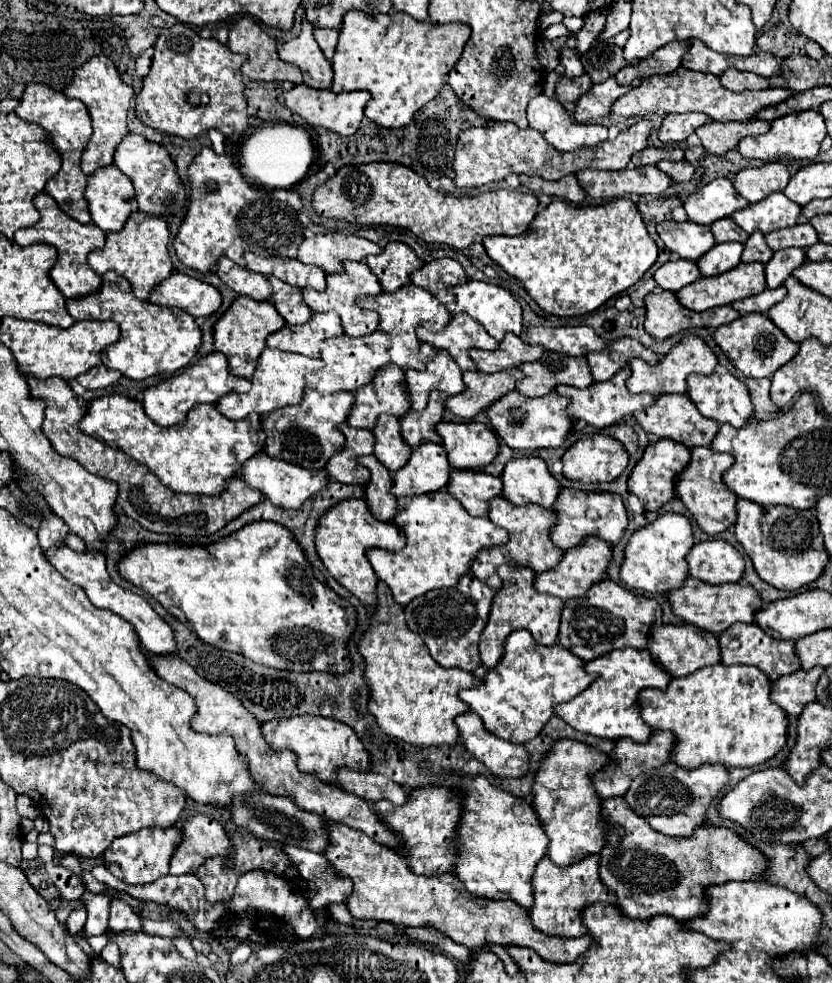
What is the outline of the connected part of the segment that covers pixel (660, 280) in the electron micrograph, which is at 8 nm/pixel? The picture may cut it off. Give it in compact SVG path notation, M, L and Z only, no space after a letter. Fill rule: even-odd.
M669 260L665 262L657 272L655 272L655 282L663 288L663 290L671 290L677 292L683 286L693 284L697 278L701 278L701 272L697 268L697 264L693 260Z

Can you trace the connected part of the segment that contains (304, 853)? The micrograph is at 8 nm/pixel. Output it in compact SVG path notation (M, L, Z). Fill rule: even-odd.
M283 846L283 852L297 866L303 880L313 880L319 888L317 896L309 900L311 910L321 910L329 902L343 902L351 894L351 880L339 878L329 866L323 854L315 854L311 850L303 850L299 846Z

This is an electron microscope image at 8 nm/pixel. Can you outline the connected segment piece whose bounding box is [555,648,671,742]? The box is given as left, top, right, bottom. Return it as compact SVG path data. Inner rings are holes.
M623 648L603 654L587 662L585 670L591 676L597 676L595 682L591 682L581 694L577 694L567 704L555 706L555 714L563 718L571 728L583 734L607 740L631 738L635 742L645 742L651 734L651 728L643 722L637 708L633 708L637 702L637 694L643 688L665 688L671 676L651 658L647 650L635 650L635 648Z

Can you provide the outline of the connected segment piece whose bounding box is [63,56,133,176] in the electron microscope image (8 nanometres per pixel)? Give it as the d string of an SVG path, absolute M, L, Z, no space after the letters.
M95 56L91 60L87 60L83 66L73 70L73 78L71 78L69 84L65 84L63 94L81 100L87 106L89 114L91 114L93 134L91 134L91 140L85 146L85 152L81 156L81 170L87 176L91 176L97 168L107 166L107 164L113 162L113 152L115 152L117 144L129 132L127 130L127 112L129 112L129 106L131 106L133 88L127 86L121 80L121 76L119 76L115 64L111 62L111 58Z

